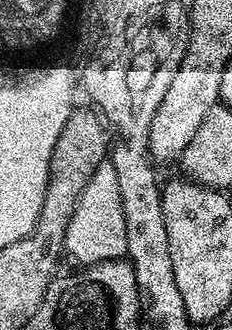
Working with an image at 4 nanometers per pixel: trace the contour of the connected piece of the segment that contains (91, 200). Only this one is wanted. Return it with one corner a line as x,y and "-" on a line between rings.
112,161
101,162
99,168
87,180
79,200
75,204
75,212
67,224
64,253
69,254
77,264
106,262
112,258
124,259
127,248
127,228
123,220
123,208
119,196
119,176
115,176

